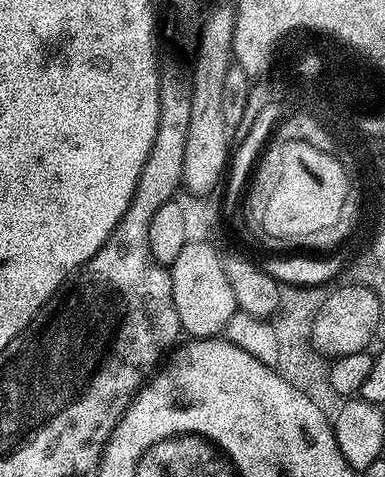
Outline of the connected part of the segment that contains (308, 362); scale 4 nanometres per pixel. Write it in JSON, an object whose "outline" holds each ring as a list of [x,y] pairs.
{"outline":[[[330,283],[313,287],[283,286],[279,306],[272,316],[277,332],[278,363],[274,366],[277,373],[282,375],[286,383],[302,391],[330,422],[341,414],[346,399],[331,384],[327,362],[312,346],[312,331],[318,311],[330,299],[334,289],[335,286]]]}

